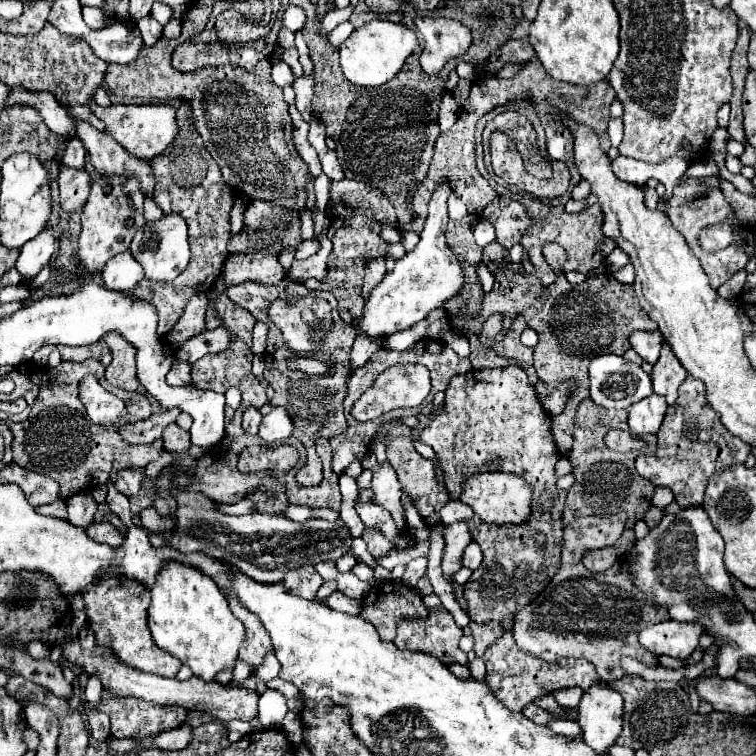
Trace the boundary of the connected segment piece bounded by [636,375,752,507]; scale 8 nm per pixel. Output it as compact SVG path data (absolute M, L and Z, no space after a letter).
M688 375L678 389L678 401L668 405L668 413L658 431L658 449L652 455L636 457L636 471L654 483L654 487L670 487L674 501L680 507L702 505L708 479L736 463L744 463L750 445L734 437L718 419L718 413L708 405L704 395L704 383Z

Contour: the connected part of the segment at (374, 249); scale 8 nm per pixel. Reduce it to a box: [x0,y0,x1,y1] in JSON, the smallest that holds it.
[304,215,386,323]

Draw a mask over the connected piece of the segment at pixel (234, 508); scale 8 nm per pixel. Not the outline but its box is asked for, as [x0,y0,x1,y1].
[218,499,254,515]

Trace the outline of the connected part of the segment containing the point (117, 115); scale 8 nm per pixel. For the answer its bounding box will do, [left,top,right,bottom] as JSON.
[90,97,176,159]

